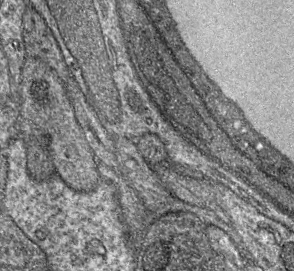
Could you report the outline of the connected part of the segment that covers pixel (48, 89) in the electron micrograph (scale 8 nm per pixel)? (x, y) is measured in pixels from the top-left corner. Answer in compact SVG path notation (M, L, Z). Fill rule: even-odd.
M26 57L22 69L17 107L19 120L16 137L21 137L25 141L33 136L46 136L48 138L48 152L55 173L75 191L90 192L94 190L100 180L97 169L98 160L76 120L65 85L43 61Z

